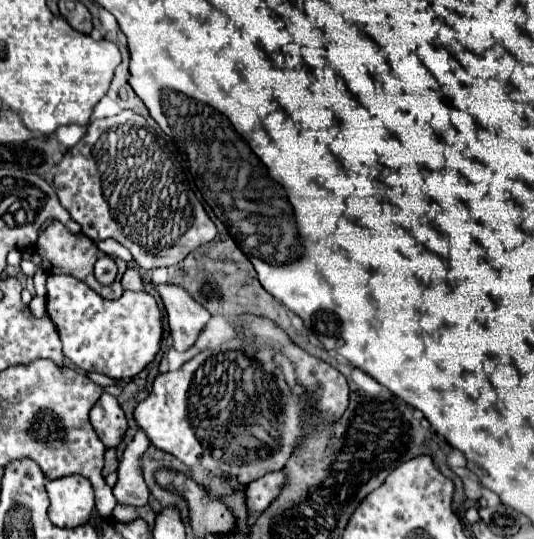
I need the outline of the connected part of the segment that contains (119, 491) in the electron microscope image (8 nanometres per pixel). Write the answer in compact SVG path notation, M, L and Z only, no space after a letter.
M138 431L134 441L124 451L124 457L118 467L118 483L114 487L114 497L120 505L142 507L148 503L150 491L140 471L140 457L148 449L148 445L148 435L144 431Z

